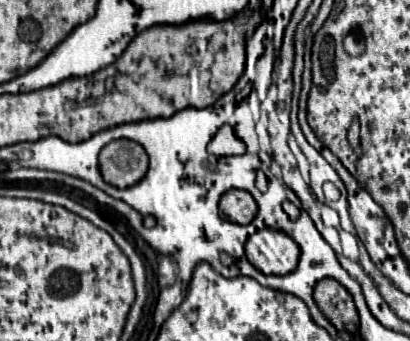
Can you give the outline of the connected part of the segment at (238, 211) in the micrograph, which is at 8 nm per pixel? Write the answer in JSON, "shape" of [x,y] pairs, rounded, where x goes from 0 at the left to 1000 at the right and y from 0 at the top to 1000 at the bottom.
{"shape":[[[556,557],[537,587],[537,628],[576,657],[610,657],[629,628],[629,598],[600,557]]]}

